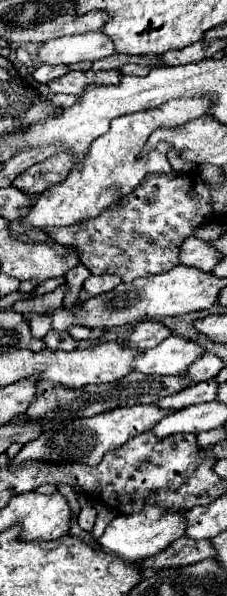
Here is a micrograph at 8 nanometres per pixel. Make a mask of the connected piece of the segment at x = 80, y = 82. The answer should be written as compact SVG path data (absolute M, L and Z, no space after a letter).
M106 70L106 72L68 72L64 76L60 76L58 80L52 80L48 84L48 90L52 94L64 92L64 94L74 94L78 96L78 92L82 92L82 88L90 86L90 84L118 84L120 80L120 72L118 70Z

